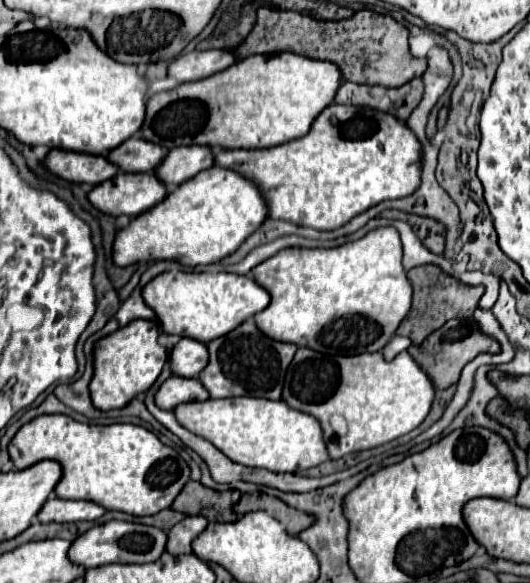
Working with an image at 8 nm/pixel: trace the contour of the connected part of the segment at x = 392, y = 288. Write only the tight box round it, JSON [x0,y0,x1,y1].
[251,228,413,356]

